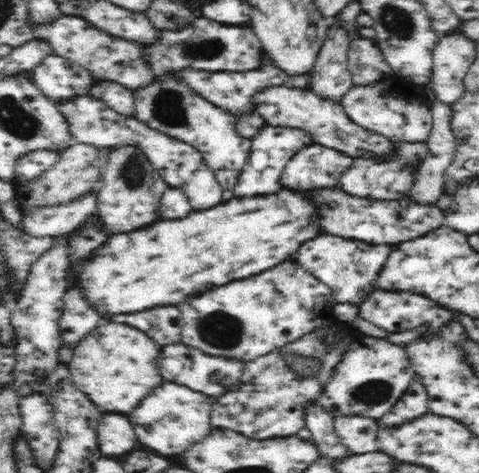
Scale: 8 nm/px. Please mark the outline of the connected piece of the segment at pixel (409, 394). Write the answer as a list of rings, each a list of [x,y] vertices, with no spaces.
[[[415,375],[410,388],[400,396],[388,414],[384,414],[382,418],[378,419],[378,422],[388,428],[398,428],[398,426],[428,413],[428,403],[428,395],[421,378]]]

